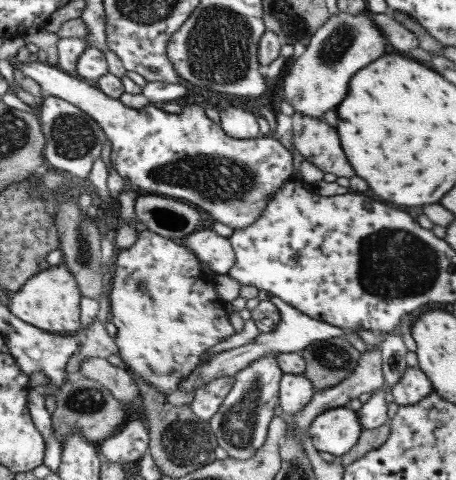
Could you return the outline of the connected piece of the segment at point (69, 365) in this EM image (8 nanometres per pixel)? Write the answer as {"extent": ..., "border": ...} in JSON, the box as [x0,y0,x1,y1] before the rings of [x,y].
{"extent":[65,317,119,374],"border":[[[97,317],[93,323],[87,328],[85,337],[81,341],[81,347],[70,357],[66,363],[65,371],[67,374],[79,373],[81,362],[84,359],[92,357],[108,358],[112,354],[118,354],[119,348],[115,343],[115,339],[108,335],[103,322]]]}

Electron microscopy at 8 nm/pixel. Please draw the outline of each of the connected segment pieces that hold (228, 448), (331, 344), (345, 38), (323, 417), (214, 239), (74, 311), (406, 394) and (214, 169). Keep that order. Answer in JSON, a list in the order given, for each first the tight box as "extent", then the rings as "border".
[{"extent":[209,352,284,460],"border":[[[269,352],[233,375],[235,381],[230,392],[222,401],[217,414],[209,421],[210,428],[217,436],[218,446],[234,460],[250,460],[267,439],[269,424],[275,417],[276,406],[279,405],[279,384],[284,376],[277,361],[280,353]]]},{"extent":[302,335,361,391],"border":[[[344,335],[312,341],[302,357],[307,364],[303,375],[321,391],[340,384],[356,368],[361,353]]]},{"extent":[284,11,390,120],"border":[[[368,11],[360,14],[340,12],[326,21],[312,36],[304,54],[295,57],[294,64],[284,78],[284,96],[294,112],[322,120],[324,113],[336,108],[348,90],[350,78],[376,58],[390,51],[385,36],[369,17]]]},{"extent":[307,406,363,457],"border":[[[344,406],[318,414],[307,431],[318,452],[340,457],[352,450],[363,428],[357,413]]]},{"extent":[183,229,236,275],"border":[[[213,229],[194,231],[184,238],[183,245],[211,268],[212,275],[227,274],[235,265],[236,256],[229,238],[218,235]]]},{"extent":[8,264,83,335],"border":[[[64,264],[50,266],[30,277],[17,291],[11,292],[8,307],[15,317],[55,335],[76,335],[81,327],[83,296],[77,278]]]},{"extent":[391,367,433,406],"border":[[[408,367],[391,391],[399,406],[413,405],[433,391],[433,384],[418,367]]]},{"extent":[9,57,292,231],"border":[[[16,57],[9,59],[9,62],[12,64],[13,68],[19,68],[23,76],[27,76],[28,78],[38,82],[41,86],[42,98],[61,98],[62,100],[71,103],[73,106],[76,106],[80,109],[80,111],[86,112],[86,114],[88,114],[102,127],[107,139],[112,143],[111,160],[113,161],[118,174],[124,178],[124,181],[128,179],[136,188],[138,188],[140,194],[160,195],[162,197],[175,198],[177,200],[187,202],[188,204],[192,202],[192,204],[200,206],[202,210],[205,210],[215,220],[226,224],[226,226],[231,226],[234,231],[236,231],[244,230],[247,226],[252,225],[253,222],[260,216],[260,213],[265,210],[266,205],[269,203],[269,198],[272,197],[274,193],[277,193],[277,190],[281,189],[281,186],[284,185],[285,182],[292,176],[292,153],[290,153],[290,151],[288,151],[288,149],[280,143],[279,139],[276,139],[271,135],[244,139],[232,138],[224,132],[224,129],[220,126],[220,123],[212,122],[212,120],[204,114],[204,109],[200,108],[200,106],[196,106],[196,104],[186,104],[186,106],[182,108],[182,112],[180,112],[180,114],[169,114],[168,112],[158,108],[155,104],[149,104],[144,106],[144,108],[140,108],[140,110],[135,110],[134,108],[124,106],[119,99],[106,96],[106,94],[104,94],[93,83],[84,81],[78,76],[70,75],[64,71],[61,71],[56,66],[50,65],[46,62],[41,63],[40,61],[30,60],[28,62],[21,63]]]}]

